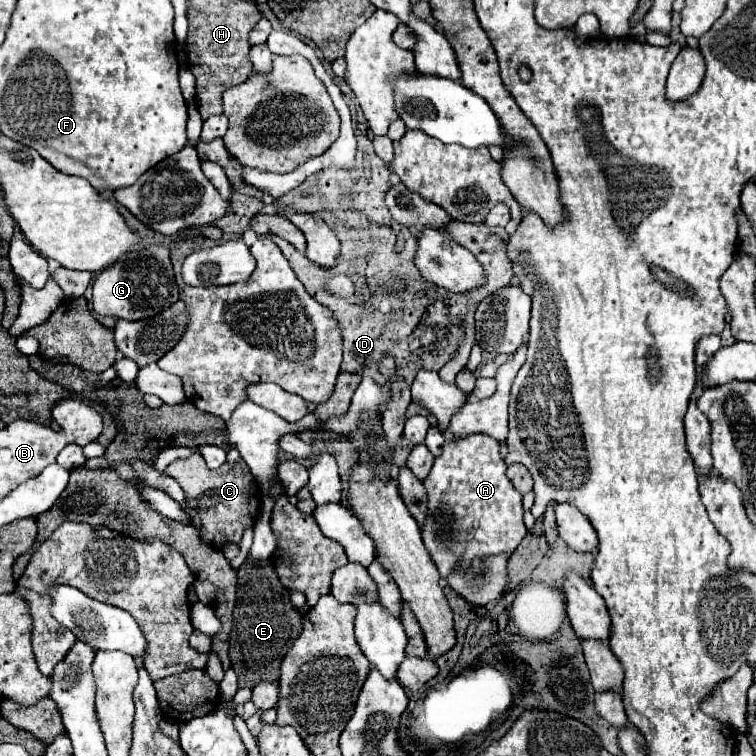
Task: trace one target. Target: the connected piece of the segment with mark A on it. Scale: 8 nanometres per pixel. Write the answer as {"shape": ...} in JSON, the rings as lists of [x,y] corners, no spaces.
{"shape":[[[479,433],[461,441],[447,441],[441,455],[435,457],[433,469],[423,481],[427,489],[427,517],[421,537],[443,583],[453,569],[469,569],[473,561],[483,561],[491,555],[513,555],[527,535],[521,495],[513,489],[505,469],[499,441]]]}

